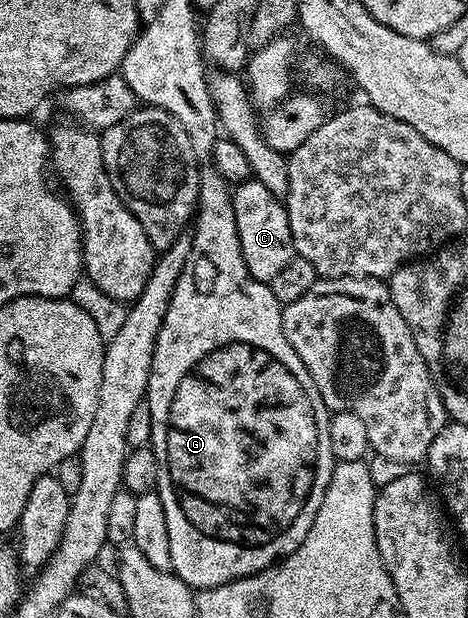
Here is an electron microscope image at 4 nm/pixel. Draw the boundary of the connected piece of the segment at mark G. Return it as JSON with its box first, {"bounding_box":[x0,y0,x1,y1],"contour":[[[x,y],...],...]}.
{"bounding_box":[146,164,334,591],"contour":[[[211,164],[201,165],[199,169],[200,191],[198,209],[194,215],[196,230],[194,229],[192,234],[190,260],[186,260],[186,268],[182,268],[182,276],[178,276],[178,284],[174,288],[170,308],[166,308],[166,320],[158,332],[146,395],[152,421],[150,445],[158,460],[155,493],[160,495],[162,508],[166,508],[166,532],[170,532],[171,573],[177,574],[187,586],[192,587],[193,591],[209,590],[227,582],[248,578],[251,574],[259,574],[260,571],[277,565],[289,554],[293,554],[302,544],[302,540],[306,540],[306,532],[310,532],[310,524],[314,524],[314,516],[318,516],[318,508],[330,484],[334,465],[330,452],[329,408],[322,400],[318,388],[314,388],[314,380],[310,380],[310,372],[306,372],[306,364],[298,360],[298,352],[294,352],[294,348],[290,348],[290,340],[286,340],[280,315],[282,307],[274,296],[271,285],[254,280],[254,276],[248,274],[238,240],[230,184]]]}

